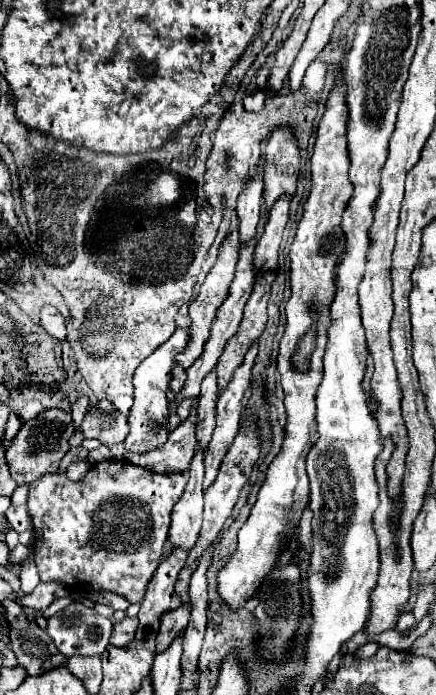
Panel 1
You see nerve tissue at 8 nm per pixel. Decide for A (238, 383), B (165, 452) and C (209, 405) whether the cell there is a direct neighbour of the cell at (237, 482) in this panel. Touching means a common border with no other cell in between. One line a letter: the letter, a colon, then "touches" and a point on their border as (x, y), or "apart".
A: touches (223, 457)
B: apart
C: apart

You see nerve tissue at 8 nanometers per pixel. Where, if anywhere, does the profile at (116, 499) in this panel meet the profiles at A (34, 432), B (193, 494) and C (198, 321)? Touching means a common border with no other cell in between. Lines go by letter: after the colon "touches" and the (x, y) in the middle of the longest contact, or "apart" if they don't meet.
A: touches (42, 475)
B: touches (176, 503)
C: apart

